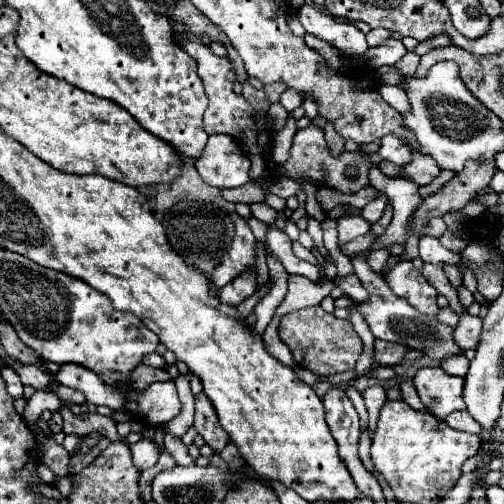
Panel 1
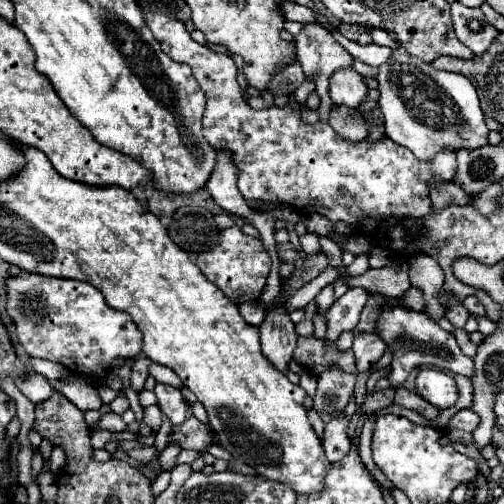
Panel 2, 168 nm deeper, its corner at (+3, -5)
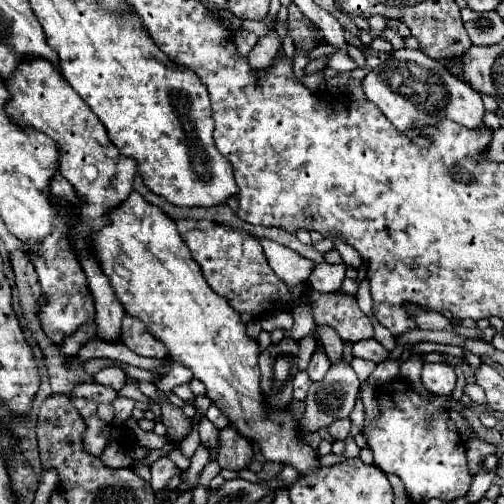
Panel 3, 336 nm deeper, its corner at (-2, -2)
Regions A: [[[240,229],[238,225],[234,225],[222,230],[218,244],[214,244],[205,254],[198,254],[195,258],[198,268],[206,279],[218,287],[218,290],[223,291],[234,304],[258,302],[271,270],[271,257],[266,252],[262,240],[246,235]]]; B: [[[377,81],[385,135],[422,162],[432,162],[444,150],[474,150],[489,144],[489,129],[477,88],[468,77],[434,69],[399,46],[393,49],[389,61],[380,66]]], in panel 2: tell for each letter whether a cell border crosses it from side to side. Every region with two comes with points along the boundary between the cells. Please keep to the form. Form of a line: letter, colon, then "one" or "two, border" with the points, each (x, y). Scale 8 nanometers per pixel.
A: one
B: one

